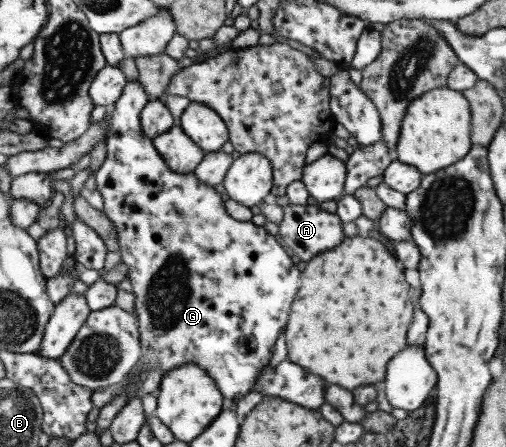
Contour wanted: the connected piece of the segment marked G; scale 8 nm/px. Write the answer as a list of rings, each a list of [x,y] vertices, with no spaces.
[[[139,81],[128,83],[121,100],[113,106],[114,113],[111,129],[109,130],[106,148],[107,158],[96,172],[97,190],[101,194],[104,203],[104,214],[114,223],[119,242],[120,252],[123,261],[129,269],[129,281],[131,282],[133,292],[136,294],[136,314],[141,330],[141,344],[144,355],[141,358],[141,367],[143,373],[148,375],[156,367],[160,367],[162,375],[184,365],[186,363],[195,363],[205,369],[210,377],[213,377],[224,394],[227,407],[234,409],[238,401],[242,401],[250,391],[255,389],[263,369],[270,365],[272,355],[276,351],[276,343],[280,339],[282,330],[286,330],[287,324],[292,313],[293,303],[298,292],[301,289],[301,272],[296,267],[297,259],[282,243],[276,241],[276,237],[270,235],[263,226],[254,225],[250,221],[237,221],[228,214],[224,199],[220,193],[214,189],[214,186],[203,182],[195,172],[189,174],[176,173],[158,152],[152,138],[146,136],[141,115],[146,105],[152,99],[146,93],[144,85]]]

